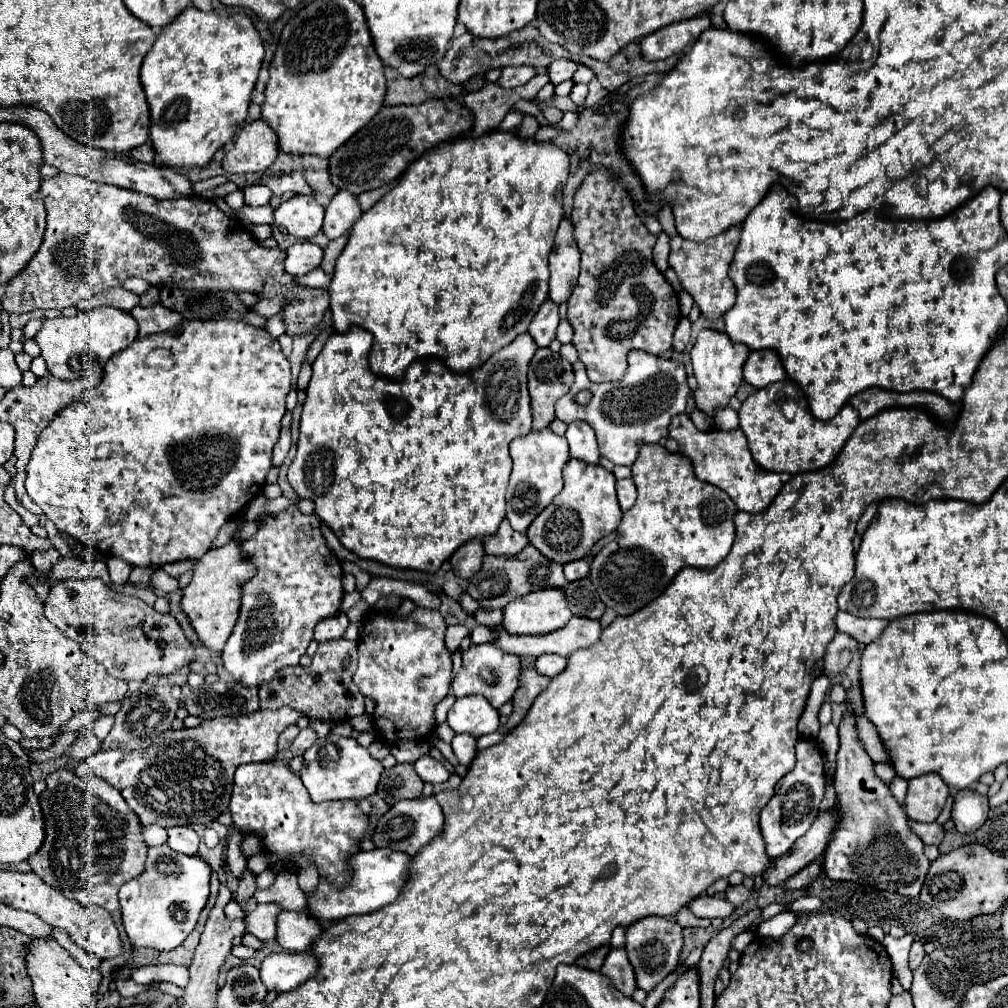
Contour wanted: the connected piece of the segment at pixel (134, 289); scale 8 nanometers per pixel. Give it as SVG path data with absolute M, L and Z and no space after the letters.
M133 277L133 279L127 279L127 281L123 283L123 287L129 289L131 293L135 293L135 295L141 295L141 293L147 291L151 285L149 285L145 279L137 279L137 277Z

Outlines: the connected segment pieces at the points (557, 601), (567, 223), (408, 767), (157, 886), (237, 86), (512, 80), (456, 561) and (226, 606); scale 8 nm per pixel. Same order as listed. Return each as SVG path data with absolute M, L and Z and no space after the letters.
M559 587L531 591L507 603L503 627L515 635L541 635L565 627L573 617Z
M563 217L549 255L549 299L553 299L555 303L563 303L571 297L573 285L579 277L579 263L581 255L573 237L573 223L569 217Z
M397 763L391 769L385 769L377 795L381 795L389 805L395 805L401 799L417 799L423 793L423 781L417 777L411 763Z
M167 845L149 849L145 871L119 889L123 927L133 947L171 951L191 933L209 897L211 867L201 857L175 853Z
M189 7L185 9L181 15L177 15L173 19L173 23L169 23L167 27L161 29L161 33L157 35L151 51L145 55L143 59L143 65L141 65L141 85L145 89L145 95L147 95L147 101L149 101L149 107L151 107L151 141L153 141L153 147L157 149L157 155L161 157L161 165L163 167L201 167L201 165L207 165L213 157L213 153L217 149L221 149L227 141L231 141L231 137L235 135L237 127L245 121L247 117L247 107L249 107L249 95L255 87L255 81L257 81L257 75L259 75L259 69L261 69L261 63L263 63L263 43L261 43L261 37L257 33L257 29L253 27L251 19L245 15L245 13L235 13L235 15L217 15L215 11L199 11L197 7Z
M521 65L521 67L505 67L499 79L499 85L505 89L513 89L519 85L525 85L529 79L533 79L537 73L535 67L531 65Z
M471 539L465 545L461 545L453 555L451 555L451 567L453 573L461 579L473 577L481 569L481 557L483 557L483 543L481 539Z
M229 541L223 547L215 547L209 549L209 553L205 553L193 573L191 583L183 589L183 601L181 607L187 613L193 629L197 631L199 639L213 651L221 651L225 641L229 639L229 633L233 631L239 611L241 611L241 589L243 585L253 579L253 575L257 573L257 567L253 561L249 561L249 557L243 551L243 543L241 541Z

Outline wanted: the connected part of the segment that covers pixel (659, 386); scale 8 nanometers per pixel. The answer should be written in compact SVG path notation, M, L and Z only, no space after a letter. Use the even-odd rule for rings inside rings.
M631 349L629 351L629 369L627 369L625 377L617 383L591 383L587 373L585 373L585 365L581 361L573 363L573 369L575 369L575 383L571 387L571 393L567 393L565 397L561 397L561 401L557 401L555 415L563 423L571 423L571 421L577 421L577 419L587 421L595 429L601 455L607 457L615 465L633 465L637 451L639 451L639 445L641 443L659 443L661 437L667 437L667 427L669 427L671 417L685 413L685 401L687 401L687 395L689 395L687 373L685 373L683 365L673 361L673 359L655 357L655 355L649 355L645 351ZM581 389L589 389L593 393L593 399L587 405L575 403L575 393L581 391Z

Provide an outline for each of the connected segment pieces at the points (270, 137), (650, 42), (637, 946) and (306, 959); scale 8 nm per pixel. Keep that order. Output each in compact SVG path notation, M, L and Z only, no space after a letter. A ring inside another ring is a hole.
M257 119L241 129L221 165L229 173L255 173L269 169L277 155L279 143L275 131L263 119Z
M701 13L699 17L693 17L683 23L667 25L665 29L659 29L657 33L651 33L649 37L641 41L643 57L645 59L667 59L671 55L683 53L709 27L711 27L711 19L707 13Z
M645 917L635 921L633 925L627 927L625 933L627 941L625 941L625 949L629 953L629 961L635 969L637 975L637 987L643 991L651 991L657 983L661 983L677 965L679 959L679 951L683 947L683 933L681 933L681 925L675 923L673 919L667 917Z
M271 953L261 963L261 981L269 991L281 993L299 987L319 971L313 953Z

